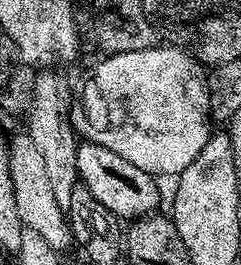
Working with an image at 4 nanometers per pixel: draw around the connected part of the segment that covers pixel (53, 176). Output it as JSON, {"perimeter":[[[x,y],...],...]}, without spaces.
{"perimeter":[[[39,71],[35,74],[35,86],[33,87],[33,103],[31,110],[25,115],[25,131],[37,151],[41,154],[41,160],[45,162],[45,176],[49,179],[49,187],[53,187],[53,199],[57,199],[60,209],[67,210],[69,207],[69,195],[73,195],[73,187],[80,184],[79,172],[77,171],[77,134],[71,125],[71,109],[73,104],[73,86],[63,77],[58,77],[51,71]]]}

